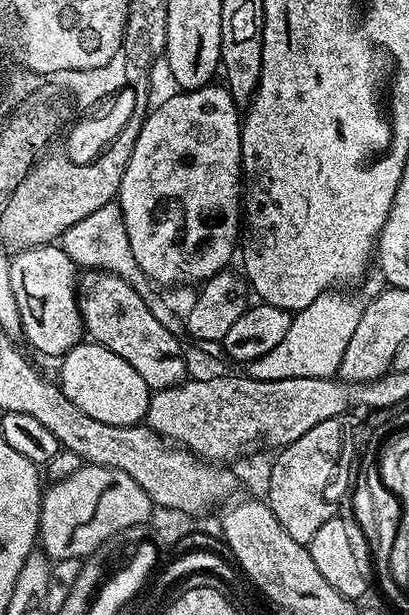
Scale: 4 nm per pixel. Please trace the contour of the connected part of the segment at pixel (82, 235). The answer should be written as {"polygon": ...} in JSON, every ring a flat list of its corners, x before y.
{"polygon":[[109,202,99,210,95,210,79,222,75,222,69,229,62,231,59,238,59,246,68,254,79,268,101,268,105,272,115,273,117,277,123,278,139,296,147,303,147,308,167,330,182,333,185,329,185,318,191,314,192,307,198,302,199,290,196,285,184,285,174,289,169,301,160,298,160,289,143,274,135,262,135,254,131,253,130,239,127,237,126,224,123,222,120,203]]}

